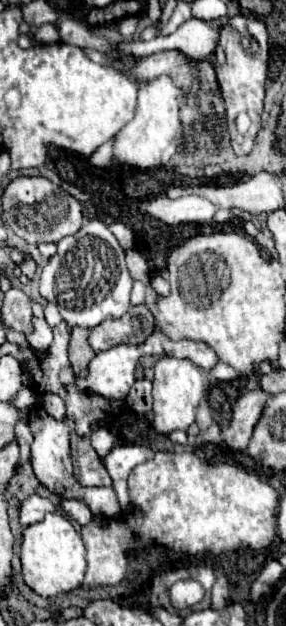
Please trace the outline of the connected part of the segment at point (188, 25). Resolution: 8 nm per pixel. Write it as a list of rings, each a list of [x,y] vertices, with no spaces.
[[[191,18],[185,24],[181,24],[177,32],[173,32],[171,36],[157,36],[151,42],[143,40],[121,42],[117,44],[117,48],[125,54],[135,54],[135,56],[149,56],[159,50],[177,48],[183,54],[191,56],[193,60],[205,60],[215,54],[219,38],[221,38],[221,28],[215,28],[199,18]]]

